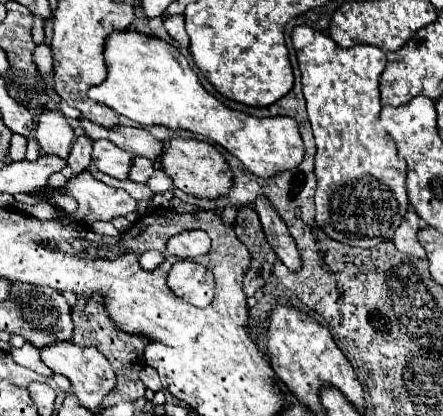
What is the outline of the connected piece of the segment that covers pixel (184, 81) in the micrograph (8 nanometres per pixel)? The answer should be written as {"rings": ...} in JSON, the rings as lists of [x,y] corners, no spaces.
{"rings":[[[128,29],[114,31],[106,39],[104,59],[108,75],[100,85],[88,89],[88,97],[116,113],[140,125],[166,125],[170,129],[188,129],[196,135],[210,137],[258,177],[272,177],[302,161],[304,145],[292,117],[260,119],[220,103],[202,87],[186,57],[164,39]]]}

